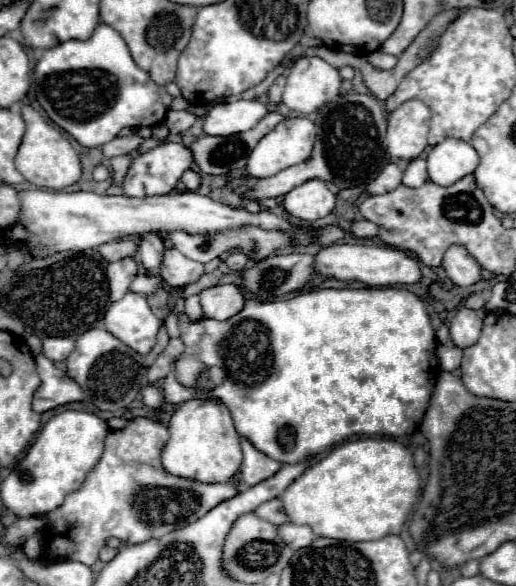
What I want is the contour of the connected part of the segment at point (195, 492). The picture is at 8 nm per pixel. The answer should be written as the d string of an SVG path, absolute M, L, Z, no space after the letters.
M134 417L126 427L108 431L104 453L96 467L88 473L84 485L70 493L62 507L44 515L48 523L42 531L46 539L46 551L42 557L46 557L48 563L80 561L84 565L94 565L98 561L100 547L104 547L112 537L130 545L160 539L166 533L198 521L212 507L236 495L236 489L230 483L206 485L170 475L160 463L160 451L166 441L168 427L148 417Z

